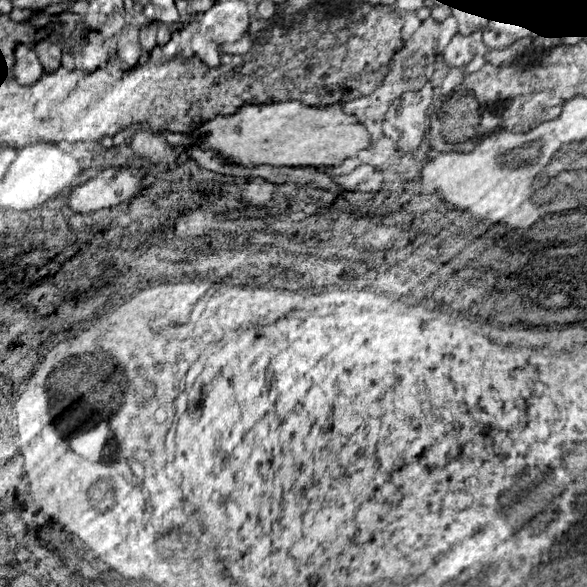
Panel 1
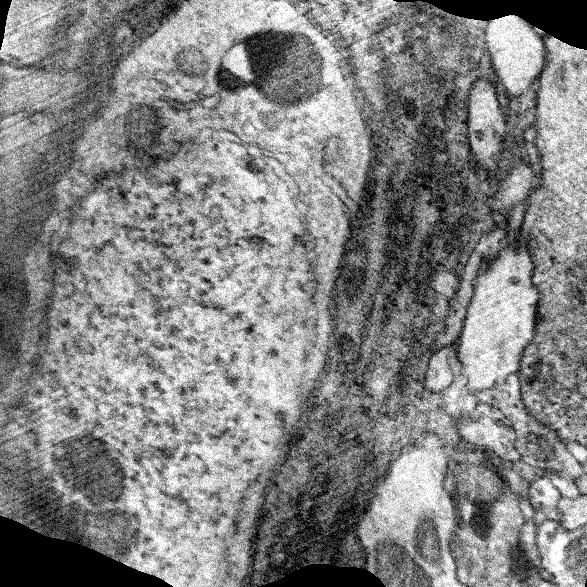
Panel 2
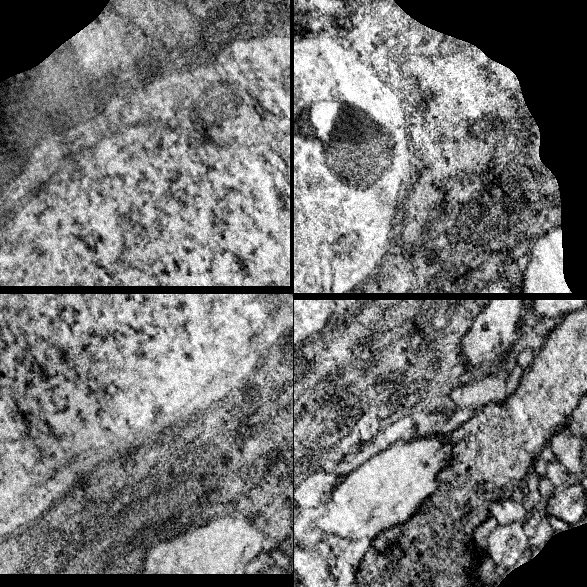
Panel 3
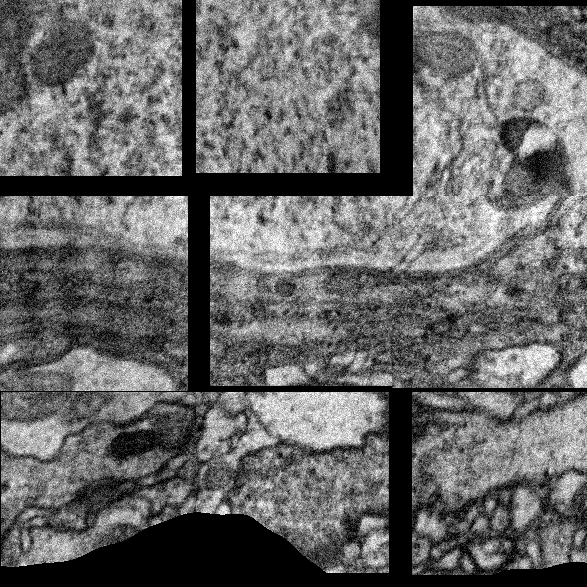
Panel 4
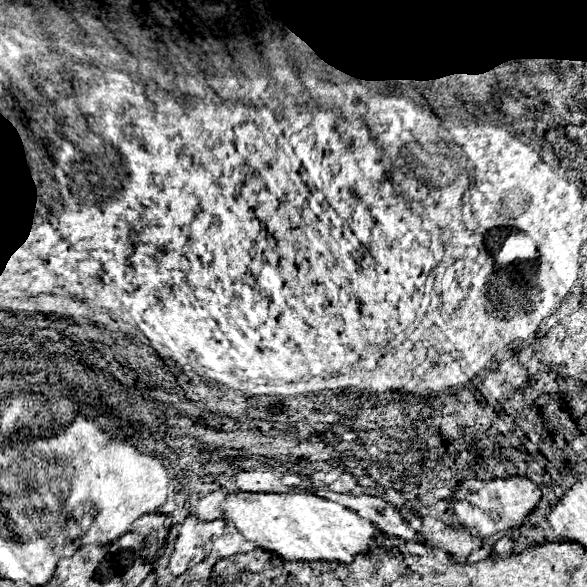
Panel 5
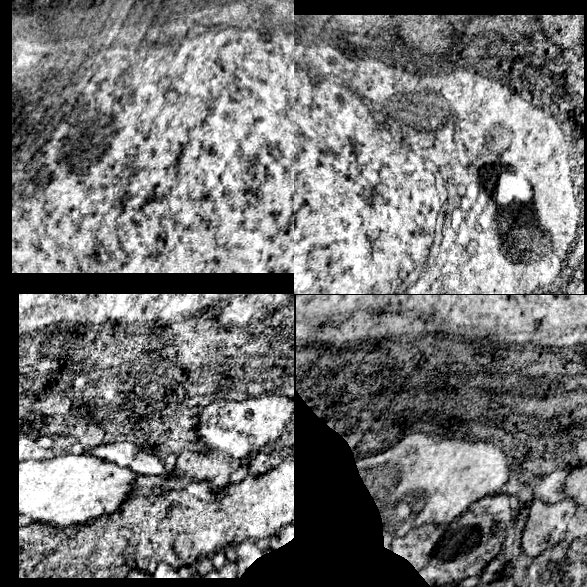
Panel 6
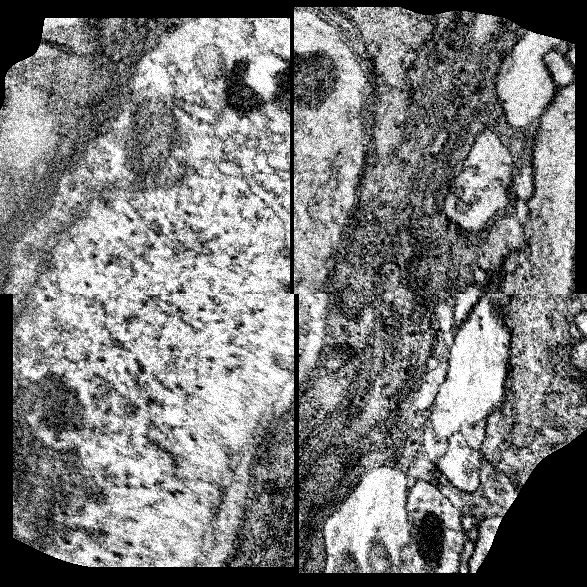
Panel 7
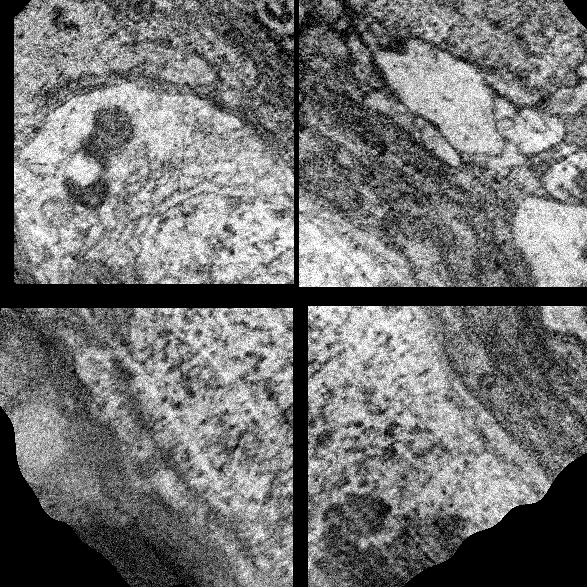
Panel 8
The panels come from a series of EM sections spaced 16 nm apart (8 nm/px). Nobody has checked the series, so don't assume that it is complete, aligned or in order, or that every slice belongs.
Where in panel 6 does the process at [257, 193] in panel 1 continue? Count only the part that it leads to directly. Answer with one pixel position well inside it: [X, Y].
[93, 439]

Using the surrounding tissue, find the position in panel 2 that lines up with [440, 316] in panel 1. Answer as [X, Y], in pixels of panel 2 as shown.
[286, 434]

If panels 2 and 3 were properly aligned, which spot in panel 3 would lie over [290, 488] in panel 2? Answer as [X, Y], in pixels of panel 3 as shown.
[121, 476]

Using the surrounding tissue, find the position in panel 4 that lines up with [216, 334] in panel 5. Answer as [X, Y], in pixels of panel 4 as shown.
[221, 210]

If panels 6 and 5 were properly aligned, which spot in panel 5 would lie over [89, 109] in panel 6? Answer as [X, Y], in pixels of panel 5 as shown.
[93, 133]

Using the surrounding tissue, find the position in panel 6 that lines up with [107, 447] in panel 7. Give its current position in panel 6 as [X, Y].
[70, 200]

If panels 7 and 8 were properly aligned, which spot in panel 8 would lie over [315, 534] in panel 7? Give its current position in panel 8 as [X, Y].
[546, 341]

